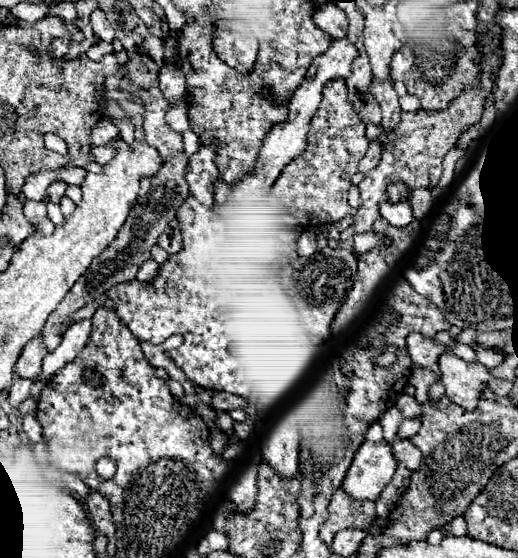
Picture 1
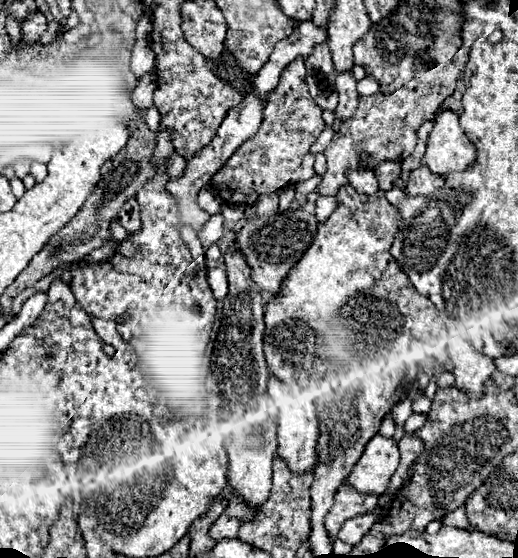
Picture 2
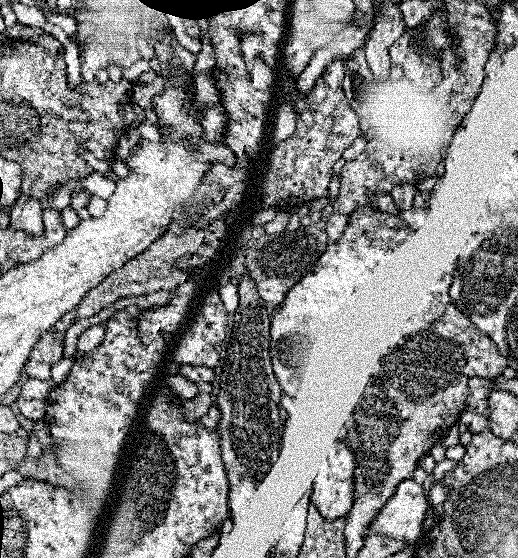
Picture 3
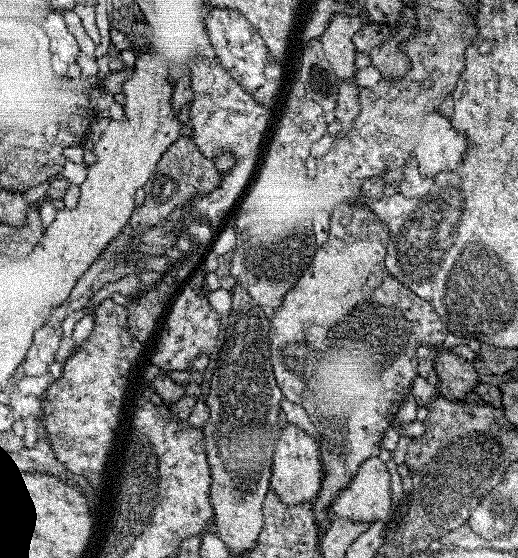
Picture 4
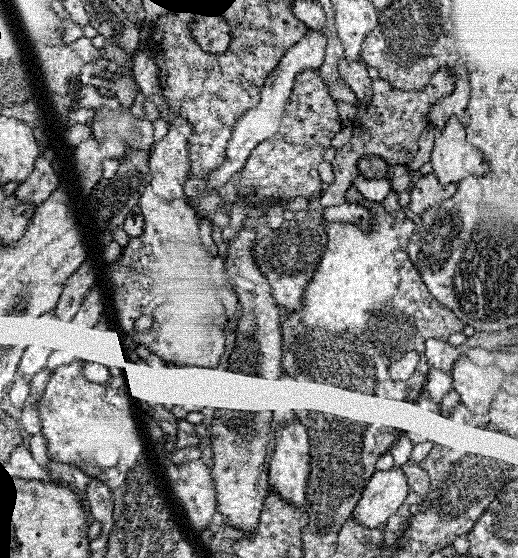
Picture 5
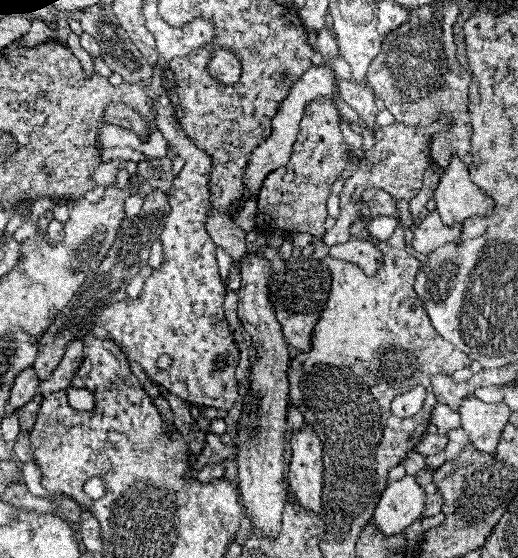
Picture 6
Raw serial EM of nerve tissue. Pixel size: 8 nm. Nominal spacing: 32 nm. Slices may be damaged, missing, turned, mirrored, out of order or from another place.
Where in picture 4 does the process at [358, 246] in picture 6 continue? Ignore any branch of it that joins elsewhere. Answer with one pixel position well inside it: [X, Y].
[321, 222]

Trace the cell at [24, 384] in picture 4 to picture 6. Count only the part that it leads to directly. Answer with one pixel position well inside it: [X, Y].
[10, 428]

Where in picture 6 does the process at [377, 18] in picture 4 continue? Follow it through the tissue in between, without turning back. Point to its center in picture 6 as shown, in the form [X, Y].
[391, 15]

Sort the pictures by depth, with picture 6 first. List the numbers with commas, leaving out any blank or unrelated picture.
6, 5, 1, 2, 3, 4

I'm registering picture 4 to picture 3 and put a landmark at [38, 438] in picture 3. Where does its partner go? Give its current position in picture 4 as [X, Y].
[34, 433]

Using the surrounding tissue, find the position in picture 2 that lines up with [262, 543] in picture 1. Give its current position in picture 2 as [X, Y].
[271, 529]

